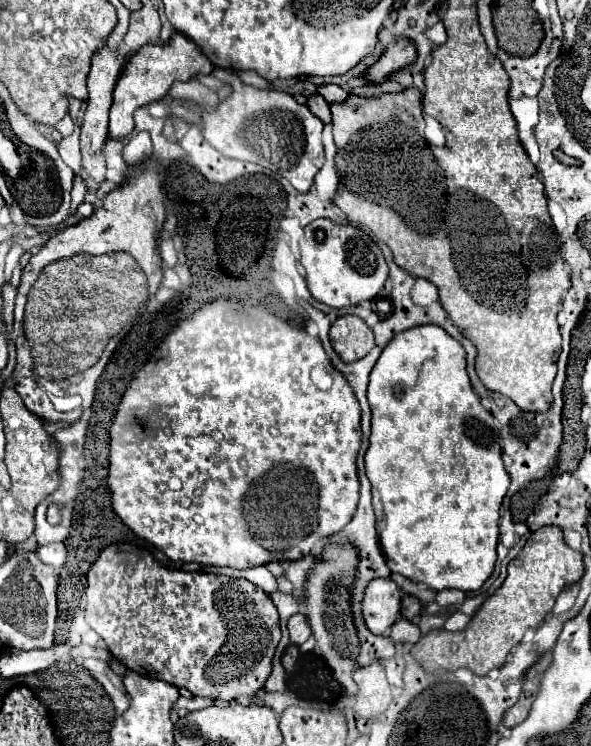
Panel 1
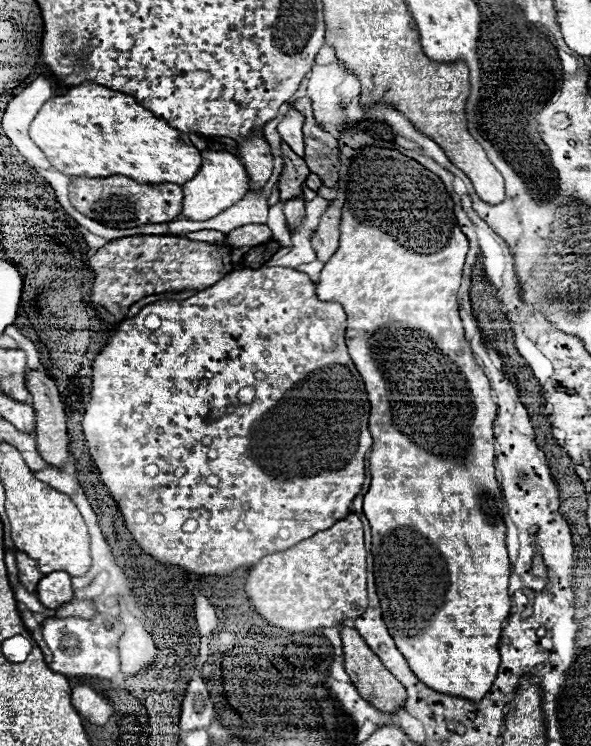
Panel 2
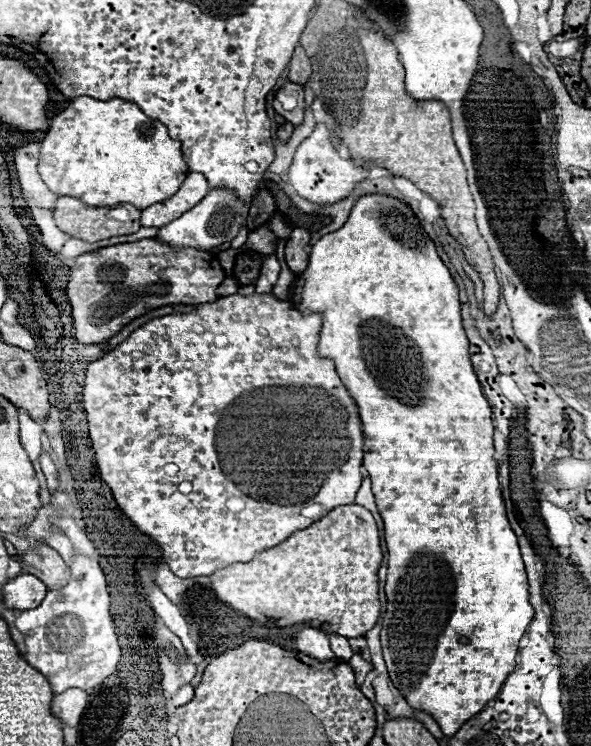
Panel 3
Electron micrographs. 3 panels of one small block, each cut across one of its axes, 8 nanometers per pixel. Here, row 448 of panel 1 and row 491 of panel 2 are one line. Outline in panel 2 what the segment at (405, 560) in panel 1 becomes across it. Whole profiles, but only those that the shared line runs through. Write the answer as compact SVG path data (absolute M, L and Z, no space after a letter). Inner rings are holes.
M366 146L352 158L352 164L350 164L350 180L348 180L346 204L342 210L342 224L340 224L340 246L334 252L334 256L328 262L324 262L324 268L320 270L318 284L316 284L316 296L324 302L340 302L344 306L348 314L346 346L348 346L352 362L356 364L360 376L364 378L368 402L372 406L370 420L368 420L368 428L374 440L372 452L368 458L372 478L370 478L370 490L364 496L364 514L372 526L373 569L376 592L382 604L382 618L398 650L404 654L410 670L418 676L420 682L424 682L428 688L436 692L458 696L458 698L464 698L476 704L486 696L486 692L490 690L496 678L498 664L500 664L498 644L500 644L504 622L512 610L512 598L508 594L510 560L508 560L508 550L506 550L504 498L500 492L500 484L494 478L492 422L496 416L496 404L492 402L492 396L490 396L488 378L484 376L482 368L476 366L474 362L474 354L464 338L462 320L458 316L460 306L458 306L456 294L462 282L462 266L468 254L468 240L460 232L454 220L452 208L454 208L452 198L448 196L446 188L442 186L436 174L432 174L430 170L426 170L412 158L400 154L398 150Z

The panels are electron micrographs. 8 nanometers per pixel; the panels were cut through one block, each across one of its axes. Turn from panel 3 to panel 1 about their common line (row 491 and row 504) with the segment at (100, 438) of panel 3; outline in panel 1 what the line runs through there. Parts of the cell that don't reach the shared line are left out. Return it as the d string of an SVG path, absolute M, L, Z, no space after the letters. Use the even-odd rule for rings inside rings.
M220 298L206 302L164 336L162 344L148 356L146 364L134 374L132 382L122 394L110 426L108 442L108 488L112 490L112 510L138 538L154 544L170 560L198 562L204 566L228 566L236 570L270 562L296 562L310 554L316 542L340 532L352 520L358 508L360 482L356 472L356 456L362 444L360 416L362 410L354 390L328 360L320 338L310 336L304 328L290 326L286 320L260 306Z

